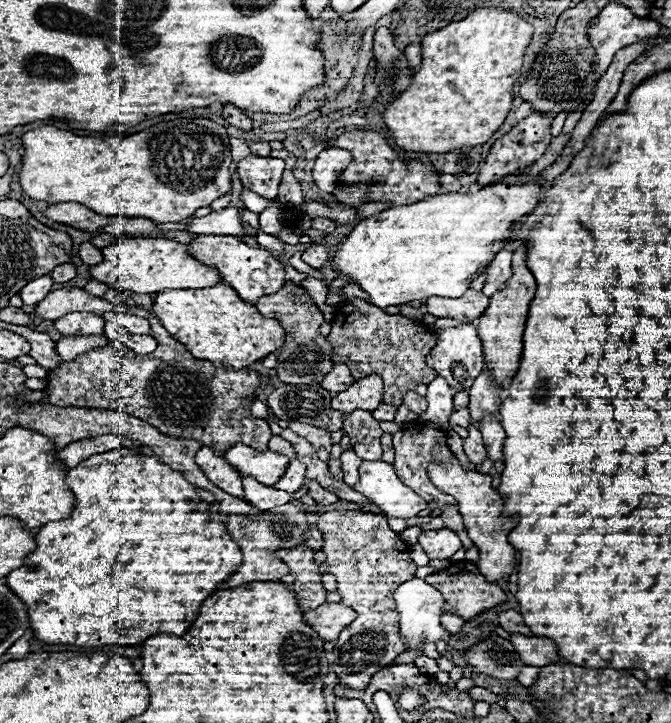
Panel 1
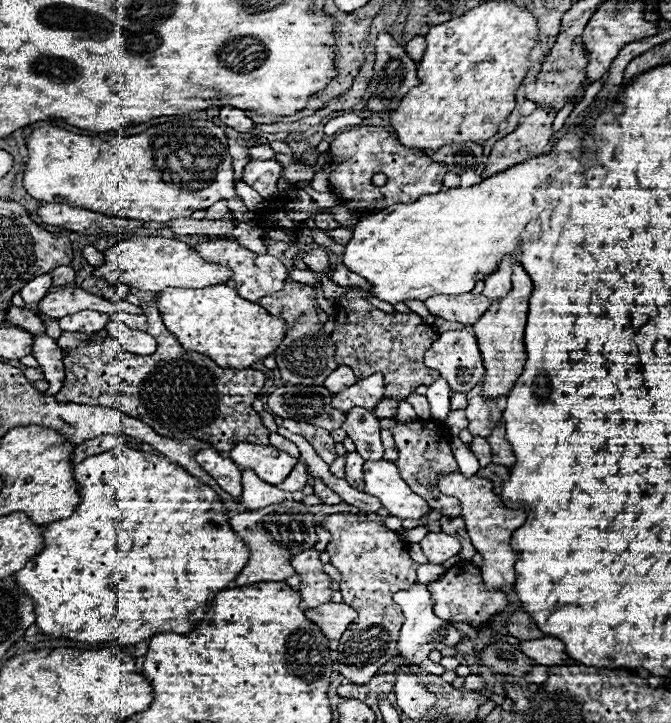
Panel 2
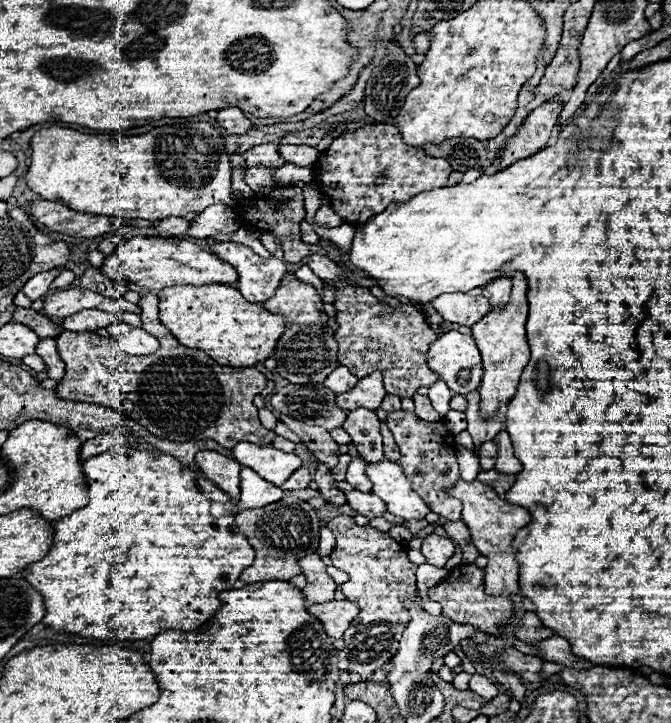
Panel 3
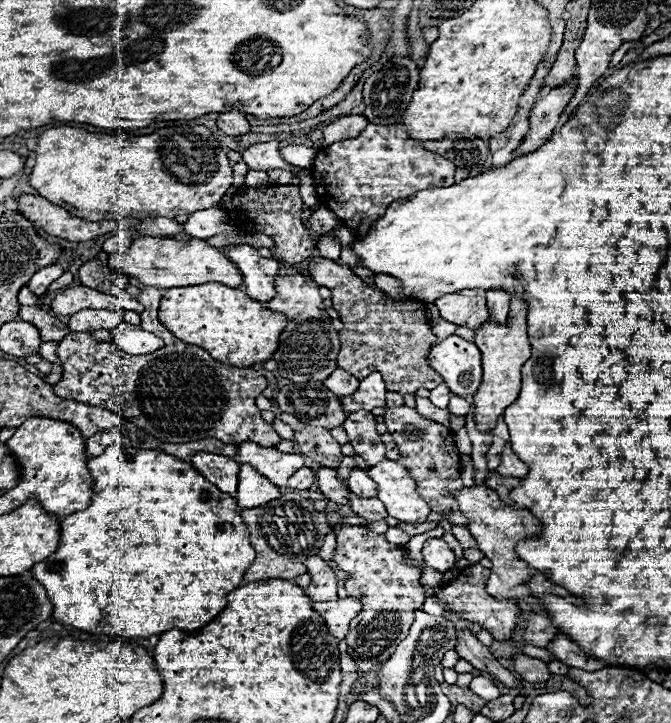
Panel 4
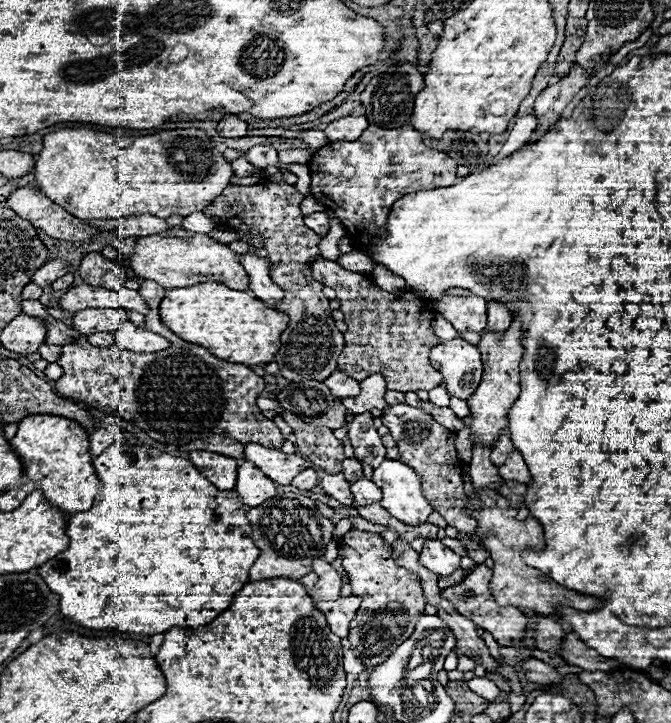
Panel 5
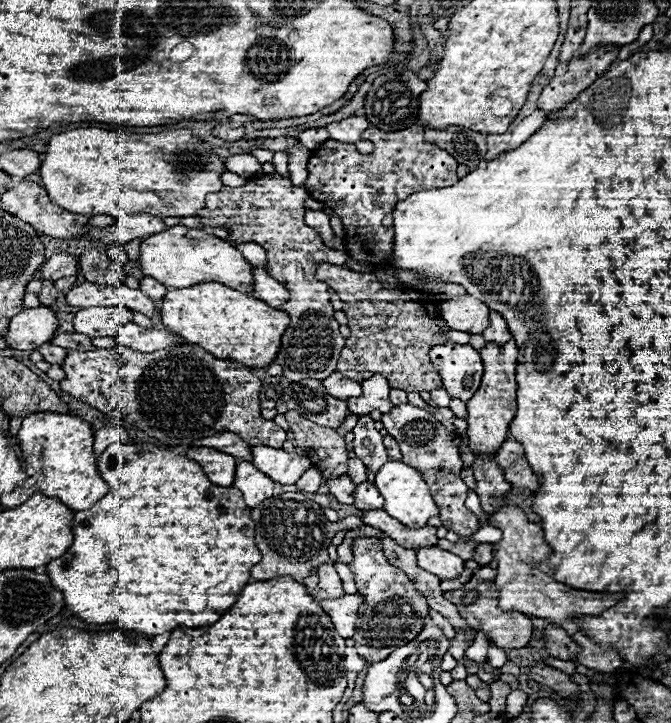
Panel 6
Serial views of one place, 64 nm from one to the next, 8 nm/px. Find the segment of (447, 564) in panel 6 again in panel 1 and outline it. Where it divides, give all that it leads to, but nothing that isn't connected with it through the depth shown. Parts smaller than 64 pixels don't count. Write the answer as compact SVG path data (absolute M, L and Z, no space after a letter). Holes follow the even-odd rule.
M426 530L418 538L420 546L430 558L452 558L462 548L460 538L452 530Z

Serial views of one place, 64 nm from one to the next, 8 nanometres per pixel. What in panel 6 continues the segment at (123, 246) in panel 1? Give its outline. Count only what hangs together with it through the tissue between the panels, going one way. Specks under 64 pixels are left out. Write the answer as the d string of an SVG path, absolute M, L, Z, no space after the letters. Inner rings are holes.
M172 226L148 236L140 244L140 266L144 276L156 278L168 288L186 288L202 282L222 282L242 294L254 290L254 272L242 252L222 238L188 226Z

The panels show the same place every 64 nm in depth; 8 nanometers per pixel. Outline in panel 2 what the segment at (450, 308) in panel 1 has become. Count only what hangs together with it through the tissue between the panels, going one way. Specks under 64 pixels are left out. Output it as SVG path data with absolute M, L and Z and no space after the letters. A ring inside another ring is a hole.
M472 292L456 294L456 296L438 294L432 296L430 300L424 300L424 304L438 318L468 324L468 326L480 320L480 316L490 308L490 300L486 296L472 294Z

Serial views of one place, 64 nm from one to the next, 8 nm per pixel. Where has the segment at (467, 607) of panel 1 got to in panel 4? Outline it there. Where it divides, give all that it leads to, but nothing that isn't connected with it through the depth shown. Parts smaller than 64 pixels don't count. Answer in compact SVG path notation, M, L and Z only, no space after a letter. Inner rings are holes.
M474 564L474 566L466 568L466 570L462 570L456 580L448 582L446 586L440 586L436 590L436 598L448 602L450 604L450 610L456 612L458 616L462 616L464 620L472 620L472 622L480 624L484 630L488 630L494 636L494 640L504 642L504 640L510 640L514 636L514 632L516 632L518 624L522 622L522 618L520 618L520 610L518 610L516 604L506 602L506 600L504 602L498 602L496 598L492 598L486 592L488 576L490 576L490 570L488 568L484 568L480 564Z

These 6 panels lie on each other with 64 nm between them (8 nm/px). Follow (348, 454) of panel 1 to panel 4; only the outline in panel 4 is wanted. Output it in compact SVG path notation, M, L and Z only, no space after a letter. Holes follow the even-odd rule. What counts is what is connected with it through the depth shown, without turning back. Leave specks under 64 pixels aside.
M354 468L346 482L348 482L350 492L354 492L356 496L362 496L362 498L376 498L378 496L378 488L376 488L374 480L370 480L362 468Z

